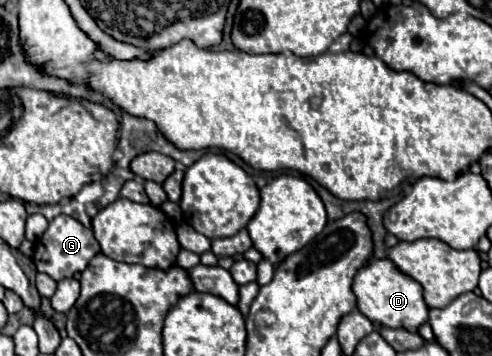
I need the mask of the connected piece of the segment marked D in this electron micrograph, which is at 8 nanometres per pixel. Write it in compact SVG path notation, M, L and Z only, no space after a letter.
M372 257L354 277L354 295L358 297L358 309L372 323L384 327L404 327L408 331L416 331L422 323L428 321L428 307L422 299L422 285L402 273L388 257L376 259Z

